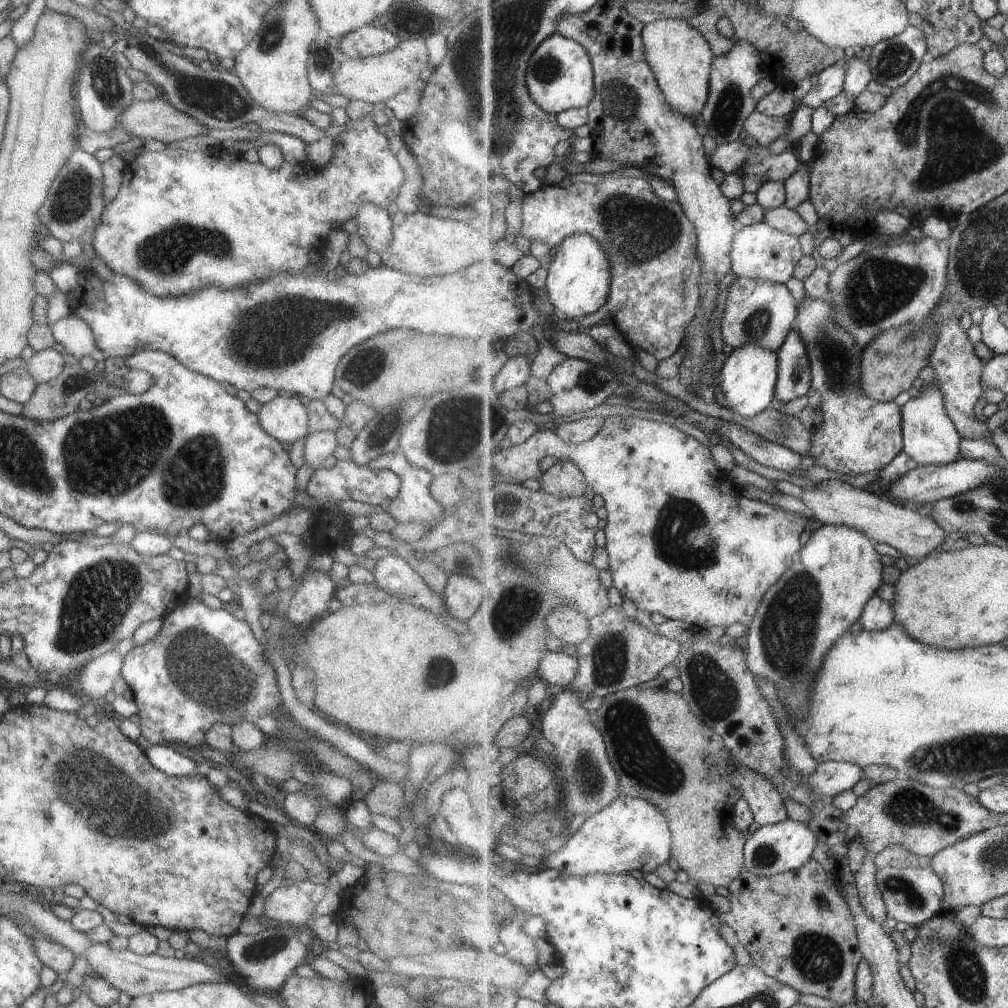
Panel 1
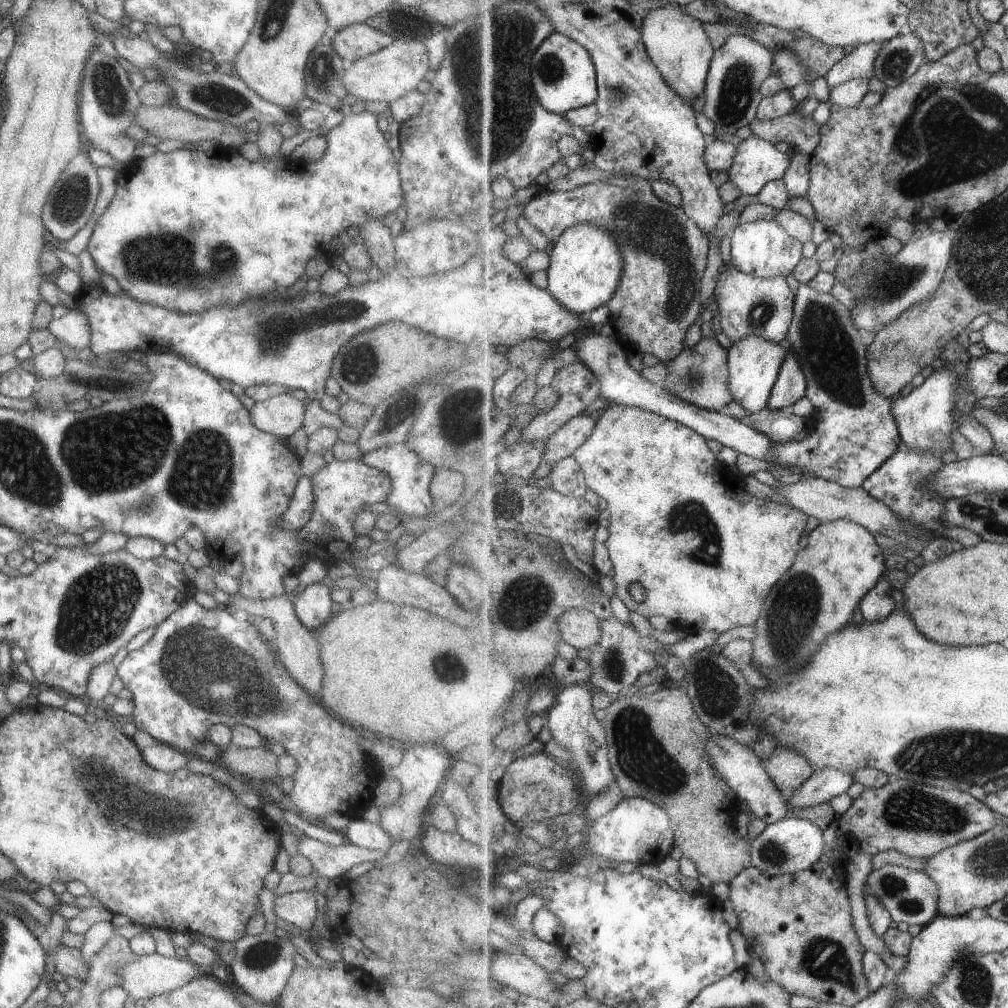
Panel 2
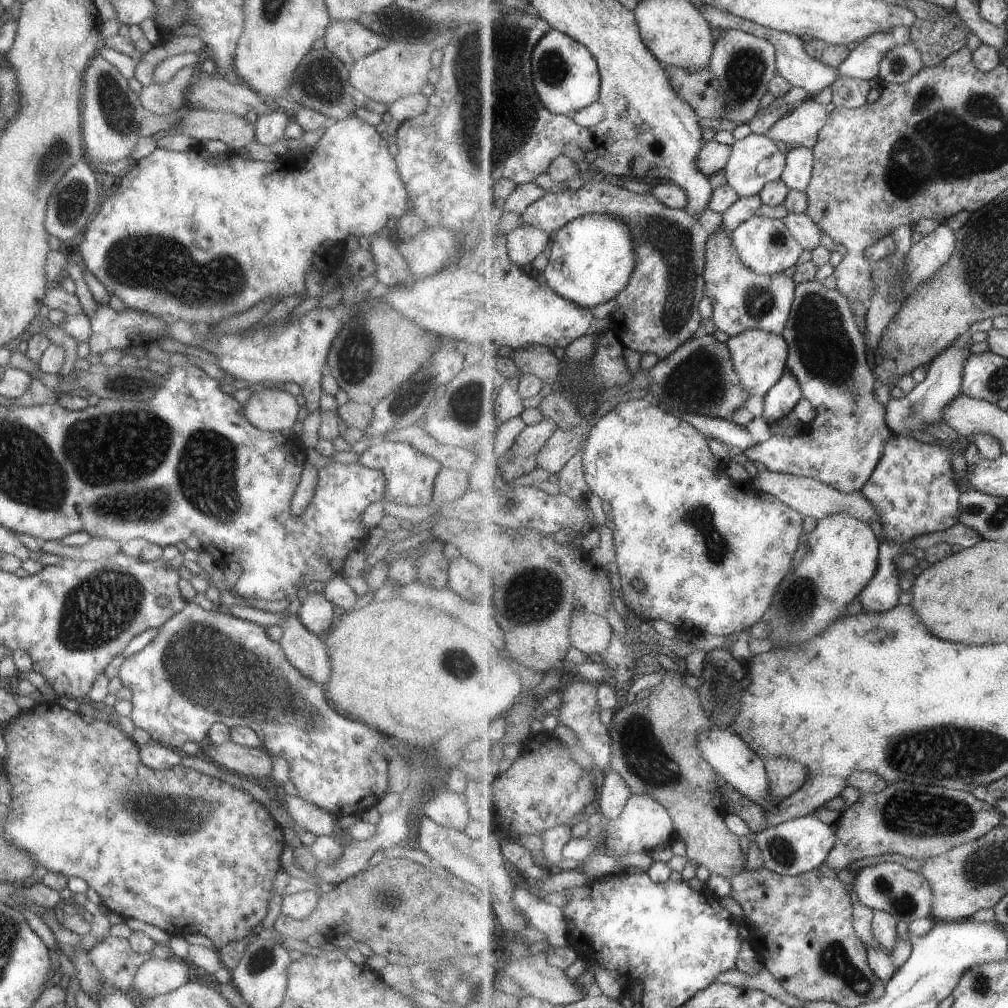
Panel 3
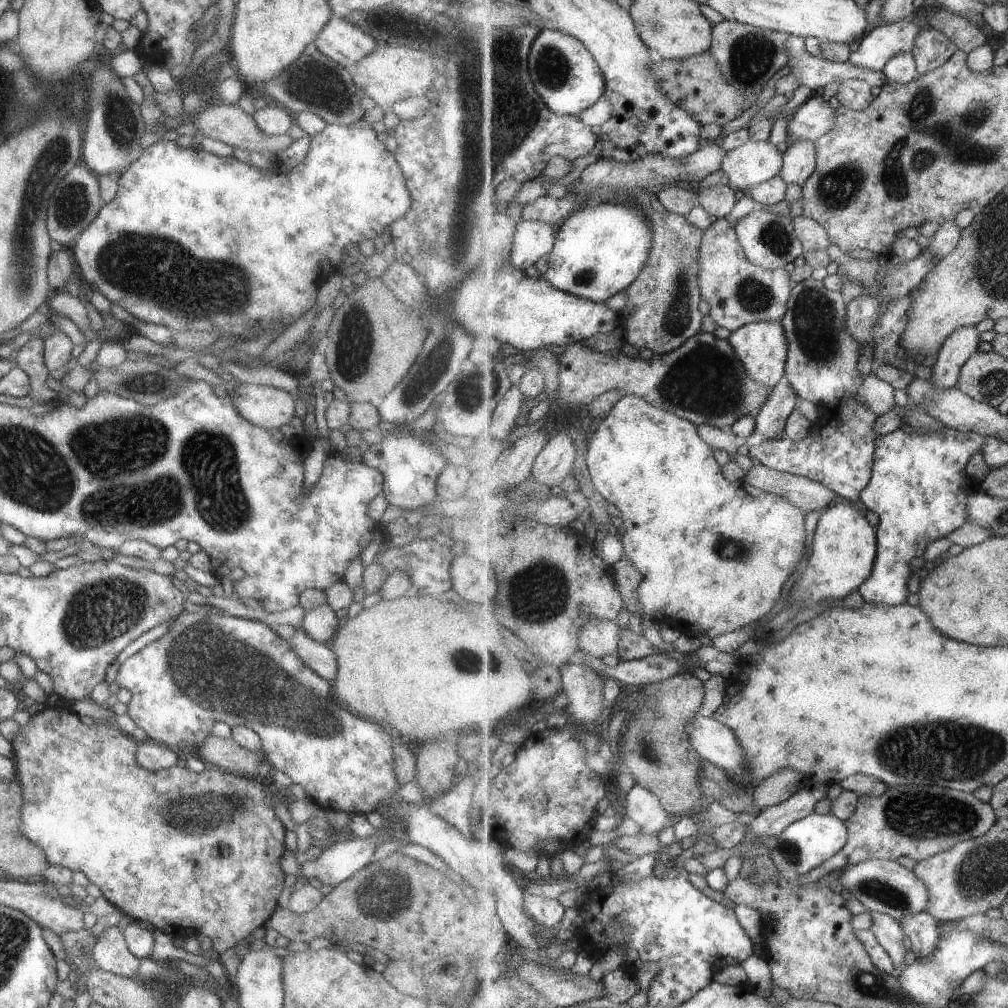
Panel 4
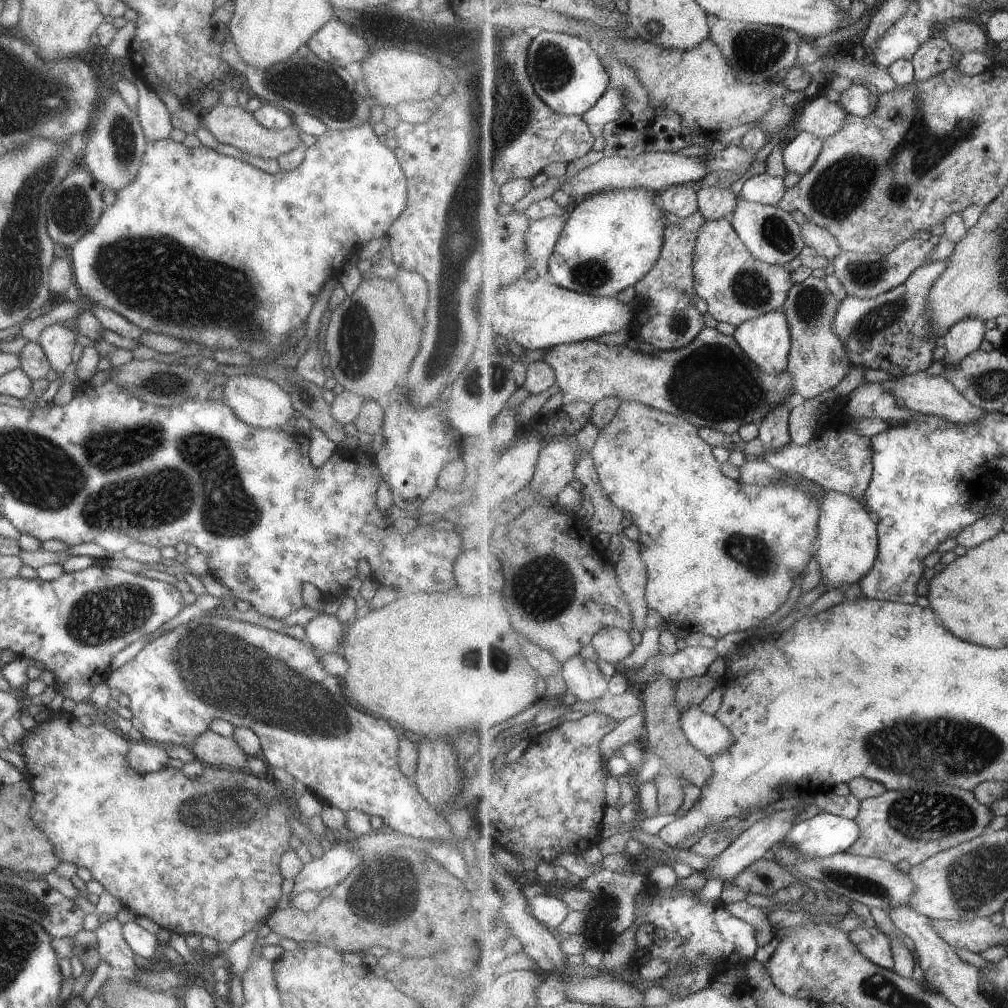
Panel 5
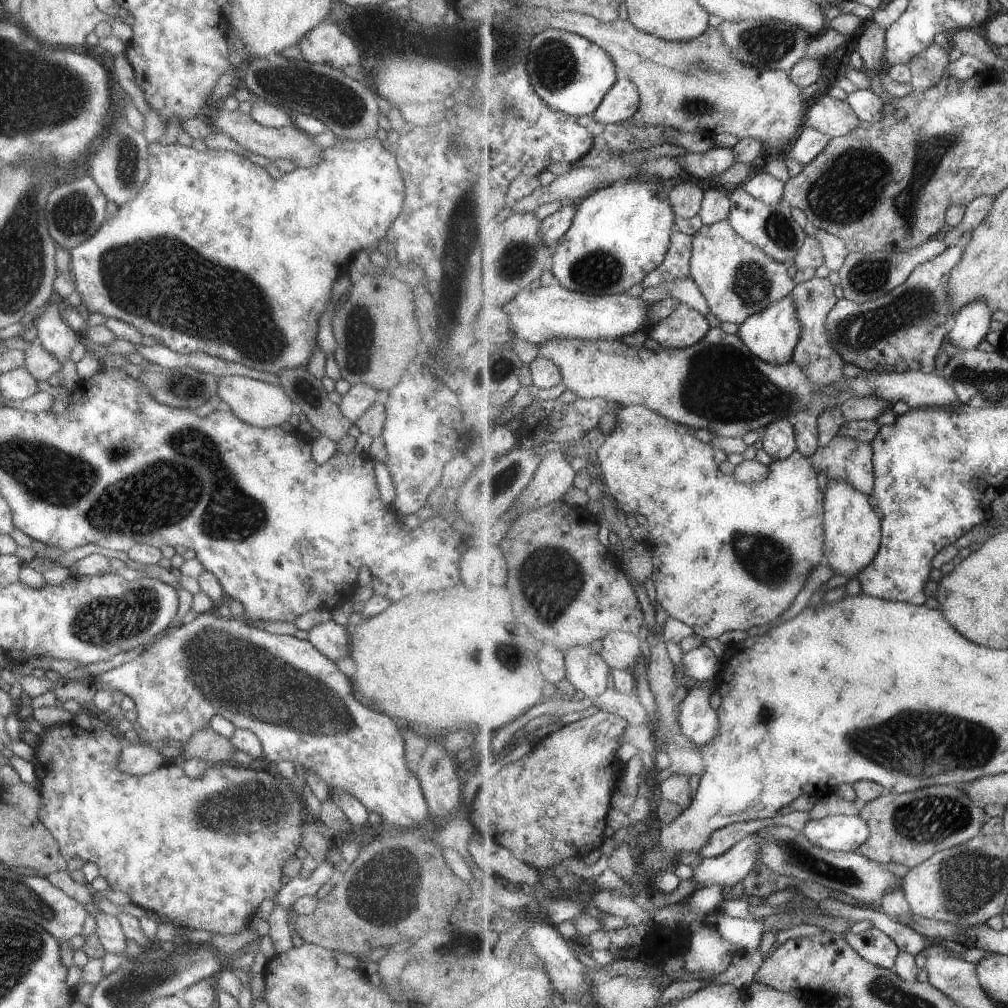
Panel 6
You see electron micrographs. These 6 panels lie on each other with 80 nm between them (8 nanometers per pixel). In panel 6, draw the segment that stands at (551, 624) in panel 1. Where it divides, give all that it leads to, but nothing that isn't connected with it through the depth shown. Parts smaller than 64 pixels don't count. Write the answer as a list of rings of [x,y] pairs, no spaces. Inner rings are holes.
[[[615,631],[602,641],[601,654],[614,669],[633,670],[633,664],[641,656],[641,639],[633,633]]]

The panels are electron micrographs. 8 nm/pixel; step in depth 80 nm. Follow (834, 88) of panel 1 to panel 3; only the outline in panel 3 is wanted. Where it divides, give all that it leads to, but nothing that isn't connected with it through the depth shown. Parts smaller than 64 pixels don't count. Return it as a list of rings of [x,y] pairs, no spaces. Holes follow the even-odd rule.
[[[896,26],[888,31],[879,31],[861,41],[838,67],[841,77],[873,80],[880,76],[881,61],[897,45],[913,42],[910,26]]]

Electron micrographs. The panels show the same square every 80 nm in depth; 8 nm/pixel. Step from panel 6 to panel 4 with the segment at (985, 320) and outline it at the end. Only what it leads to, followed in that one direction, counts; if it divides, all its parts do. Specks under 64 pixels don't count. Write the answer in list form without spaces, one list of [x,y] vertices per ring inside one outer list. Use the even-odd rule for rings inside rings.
[[[975,326],[963,327],[951,334],[933,365],[931,380],[936,389],[947,390],[959,386],[962,366],[979,350],[979,342],[981,331]]]

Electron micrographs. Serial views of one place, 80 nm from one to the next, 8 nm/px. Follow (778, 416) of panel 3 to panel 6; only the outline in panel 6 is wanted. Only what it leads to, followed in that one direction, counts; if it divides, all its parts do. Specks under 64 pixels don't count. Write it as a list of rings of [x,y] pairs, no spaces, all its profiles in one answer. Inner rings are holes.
[[[777,419],[764,430],[763,449],[773,461],[784,461],[798,450],[792,419]]]

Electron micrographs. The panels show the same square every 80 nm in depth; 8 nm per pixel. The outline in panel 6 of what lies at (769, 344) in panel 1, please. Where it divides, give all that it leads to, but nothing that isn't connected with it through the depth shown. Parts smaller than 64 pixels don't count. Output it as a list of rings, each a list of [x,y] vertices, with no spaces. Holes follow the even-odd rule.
[[[728,219],[702,225],[693,237],[690,276],[699,285],[711,313],[719,321],[741,326],[747,317],[768,309],[795,290],[796,284],[789,276],[787,266],[743,238]]]

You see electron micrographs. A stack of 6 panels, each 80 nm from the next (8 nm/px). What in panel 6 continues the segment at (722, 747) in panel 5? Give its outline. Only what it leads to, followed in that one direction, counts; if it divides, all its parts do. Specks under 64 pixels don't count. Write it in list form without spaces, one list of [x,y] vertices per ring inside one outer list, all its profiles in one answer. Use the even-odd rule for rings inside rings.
[[[709,687],[689,689],[688,695],[679,706],[678,721],[681,730],[699,747],[712,743],[720,733],[718,709],[711,706],[714,692]]]

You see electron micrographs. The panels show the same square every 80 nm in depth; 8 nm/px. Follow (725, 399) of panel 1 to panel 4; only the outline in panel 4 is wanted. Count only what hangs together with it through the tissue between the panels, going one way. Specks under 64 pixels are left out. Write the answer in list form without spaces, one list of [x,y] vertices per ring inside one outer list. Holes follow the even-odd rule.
[[[782,320],[751,323],[731,332],[727,339],[734,346],[750,377],[753,377],[757,382],[772,389],[785,378],[790,344]]]

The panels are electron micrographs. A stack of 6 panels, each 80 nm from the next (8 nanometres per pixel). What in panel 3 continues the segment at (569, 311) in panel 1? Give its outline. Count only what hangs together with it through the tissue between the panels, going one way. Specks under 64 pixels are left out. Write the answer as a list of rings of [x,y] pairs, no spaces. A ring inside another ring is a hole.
[[[611,213],[588,214],[566,224],[554,237],[548,257],[550,261],[543,274],[550,287],[565,298],[592,309],[613,300],[622,293],[638,266],[636,238],[630,224]]]

